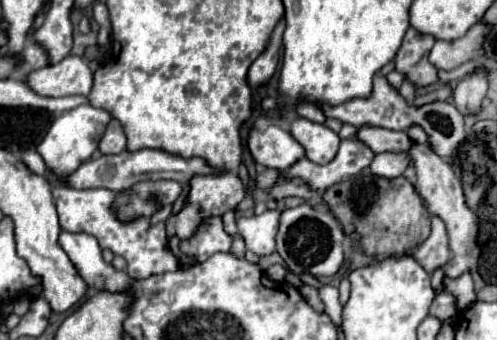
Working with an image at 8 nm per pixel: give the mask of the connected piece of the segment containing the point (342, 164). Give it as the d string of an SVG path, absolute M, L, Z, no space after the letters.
M354 137L354 139L346 139L340 143L340 151L330 163L318 165L304 157L296 165L292 165L288 171L284 171L284 175L288 175L288 179L300 177L312 189L326 191L328 187L340 183L342 179L352 177L360 173L362 169L366 169L374 157L376 157L374 151Z

